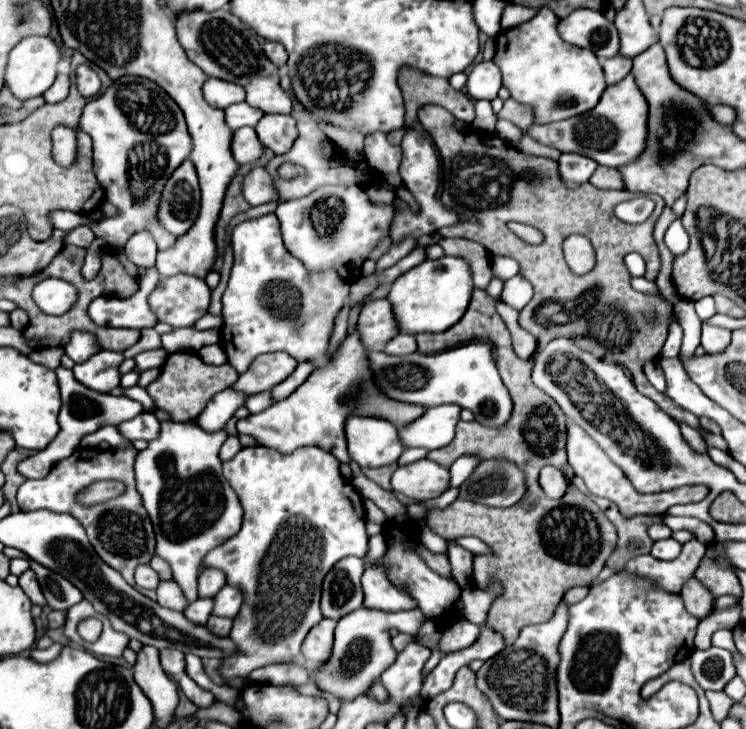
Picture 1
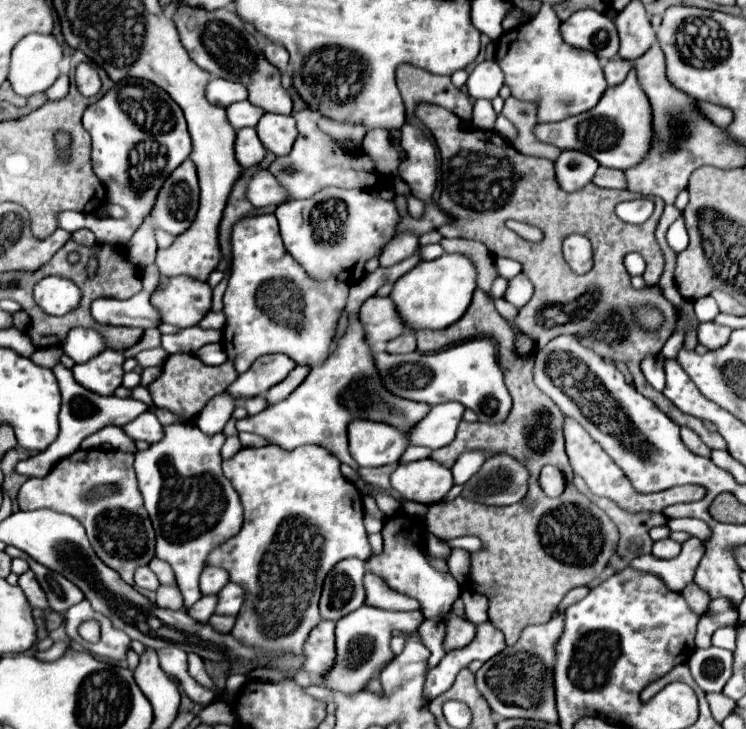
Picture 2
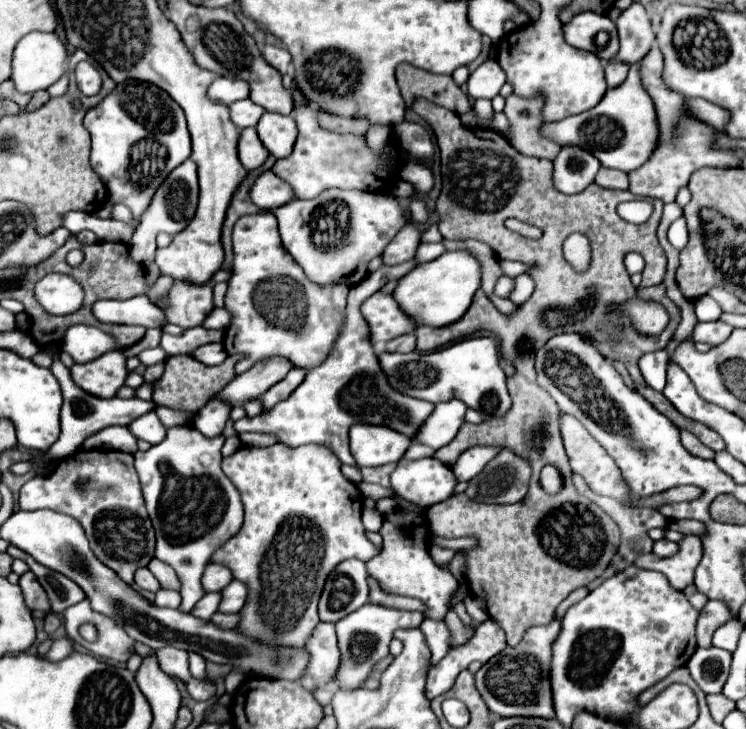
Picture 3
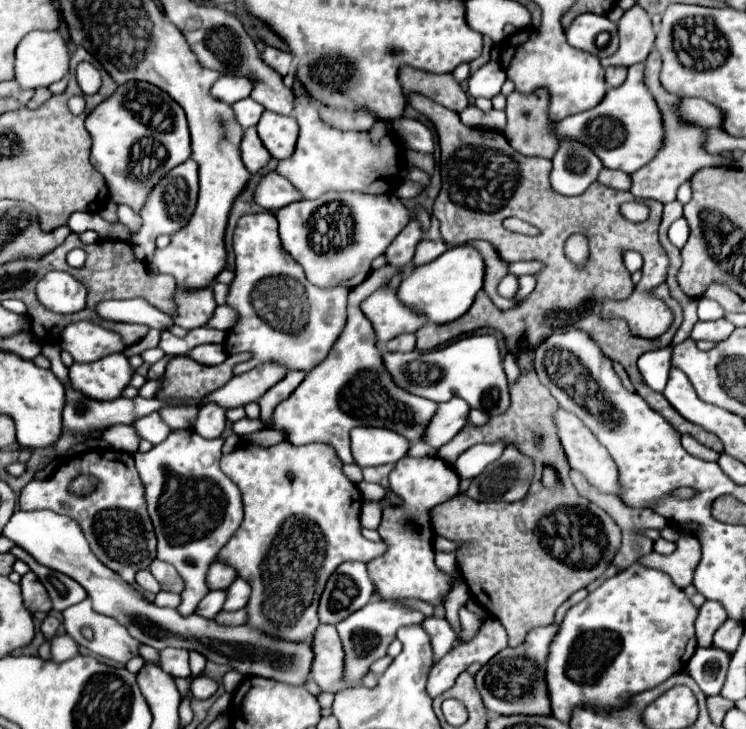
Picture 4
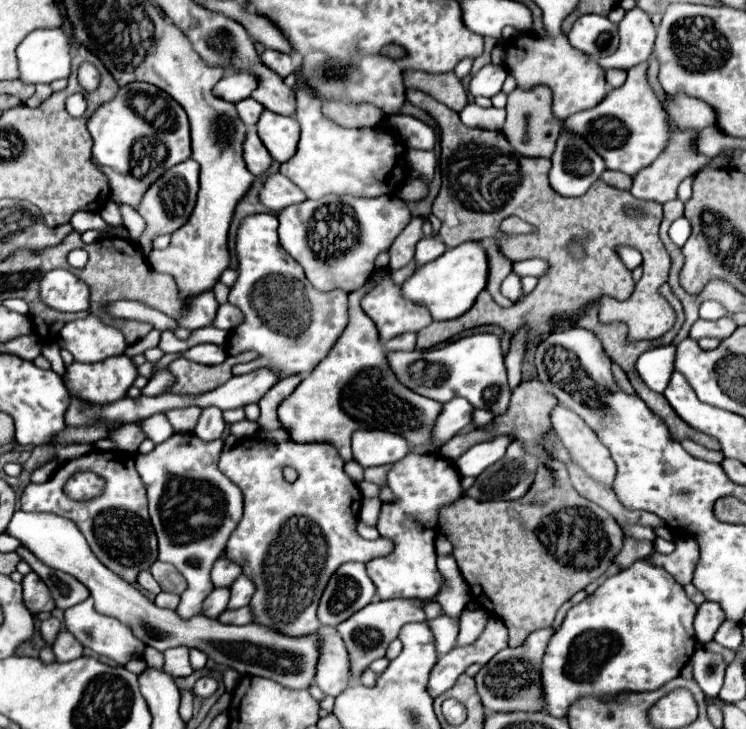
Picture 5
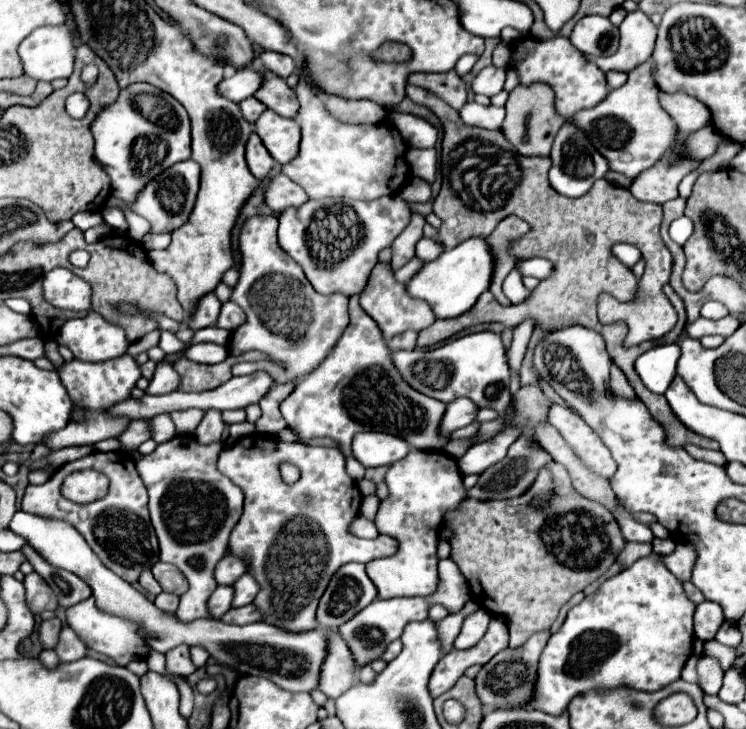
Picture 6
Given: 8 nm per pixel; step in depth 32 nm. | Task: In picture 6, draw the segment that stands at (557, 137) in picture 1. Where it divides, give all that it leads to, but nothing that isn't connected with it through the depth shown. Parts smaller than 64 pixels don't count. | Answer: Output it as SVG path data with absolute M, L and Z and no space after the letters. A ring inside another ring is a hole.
M652 60L634 68L628 74L628 82L612 90L598 106L574 114L572 122L592 136L592 144L596 144L596 150L608 158L610 168L630 180L652 168L672 148L678 136L676 122L658 102L658 88L652 80Z

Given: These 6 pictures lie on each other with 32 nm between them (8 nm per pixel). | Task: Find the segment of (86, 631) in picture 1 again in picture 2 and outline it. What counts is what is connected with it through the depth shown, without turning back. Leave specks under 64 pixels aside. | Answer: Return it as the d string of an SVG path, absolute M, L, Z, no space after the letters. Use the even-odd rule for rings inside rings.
M89 620L79 626L78 632L84 640L97 642L100 638L100 625L95 620Z

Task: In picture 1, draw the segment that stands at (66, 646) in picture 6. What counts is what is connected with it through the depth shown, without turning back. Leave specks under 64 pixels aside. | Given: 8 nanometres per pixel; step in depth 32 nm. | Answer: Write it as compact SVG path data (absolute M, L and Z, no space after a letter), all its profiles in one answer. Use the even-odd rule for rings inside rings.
M52 644L48 650L38 650L38 648L34 648L30 656L32 656L36 662L52 662L52 660L62 652L62 648L64 648L64 644Z

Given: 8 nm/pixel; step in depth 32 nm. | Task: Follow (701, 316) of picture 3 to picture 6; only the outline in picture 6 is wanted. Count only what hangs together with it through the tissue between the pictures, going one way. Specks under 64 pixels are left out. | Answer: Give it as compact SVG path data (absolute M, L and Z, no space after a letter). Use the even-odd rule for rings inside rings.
M706 302L702 306L702 312L700 312L704 318L710 318L710 320L720 320L724 316L728 316L728 308L720 302Z

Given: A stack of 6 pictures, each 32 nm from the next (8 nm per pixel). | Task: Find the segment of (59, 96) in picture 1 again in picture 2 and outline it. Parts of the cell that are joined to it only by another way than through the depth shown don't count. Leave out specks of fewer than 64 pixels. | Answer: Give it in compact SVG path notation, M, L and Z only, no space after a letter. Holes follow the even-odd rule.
M62 74L62 76L46 90L46 94L48 94L48 100L60 100L60 98L64 98L64 96L68 94L68 76Z

